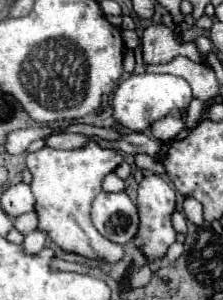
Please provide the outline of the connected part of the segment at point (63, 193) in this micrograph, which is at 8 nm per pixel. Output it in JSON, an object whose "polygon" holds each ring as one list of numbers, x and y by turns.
{"polygon":[[89,143,83,149,63,151,43,147,27,155,27,167,33,173,31,191,35,195,35,211,39,215,37,229,43,231,61,251,77,253,87,259,101,259,105,263,117,263,125,257,121,245,107,241,91,223,91,201,101,191,101,181,111,173,123,157,117,151,101,149,95,143]]}

